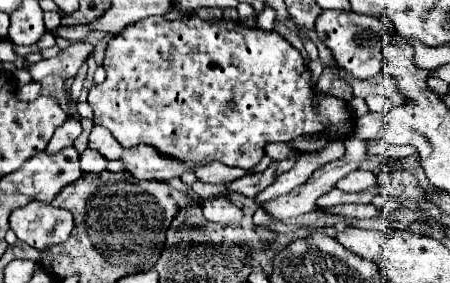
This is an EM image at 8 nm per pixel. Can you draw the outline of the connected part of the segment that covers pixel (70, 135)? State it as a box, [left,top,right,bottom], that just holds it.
[46,118,82,152]

